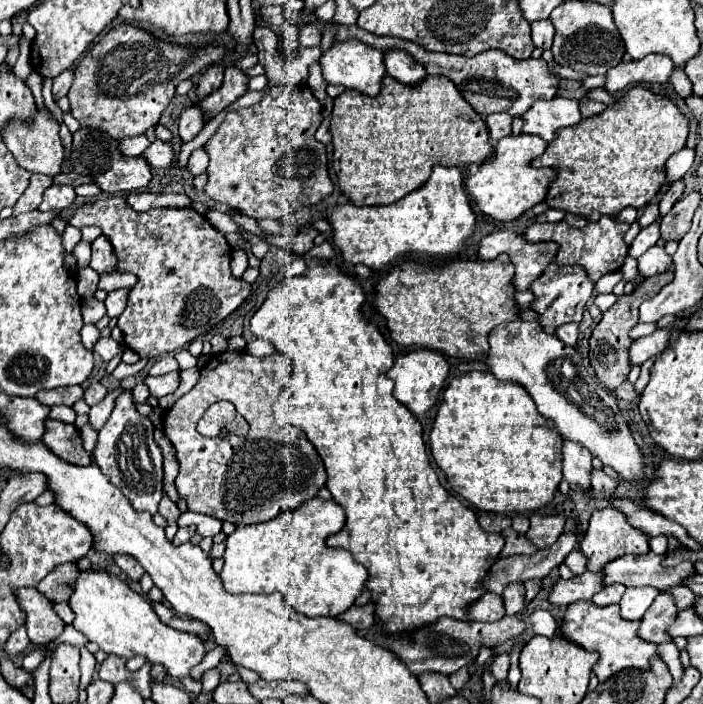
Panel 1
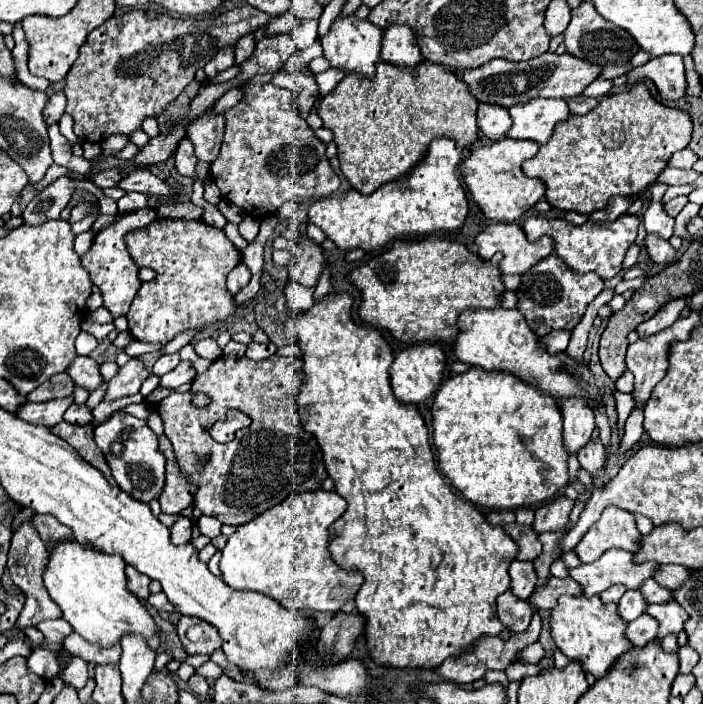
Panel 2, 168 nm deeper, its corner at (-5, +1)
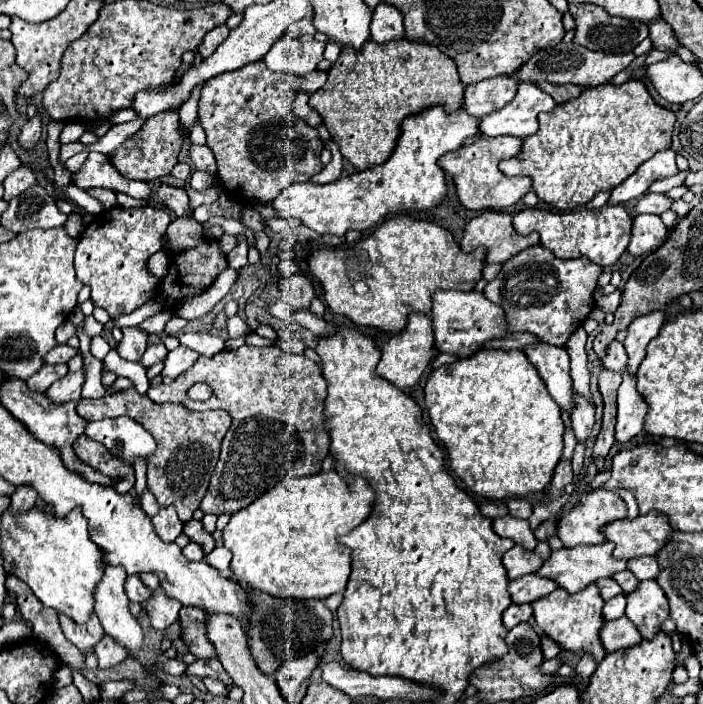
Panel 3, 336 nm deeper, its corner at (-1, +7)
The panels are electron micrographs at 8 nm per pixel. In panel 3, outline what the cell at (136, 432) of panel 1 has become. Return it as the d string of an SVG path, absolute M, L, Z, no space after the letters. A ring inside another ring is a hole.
M103 419L85 427L85 437L103 443L113 455L133 463L135 455L147 457L155 451L155 439L133 419Z

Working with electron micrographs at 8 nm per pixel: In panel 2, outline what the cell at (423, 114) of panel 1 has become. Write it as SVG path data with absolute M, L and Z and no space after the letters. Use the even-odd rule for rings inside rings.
M379 61L377 73L371 81L365 77L355 77L353 73L345 75L333 93L321 97L319 117L323 119L323 127L333 131L333 141L337 143L337 157L345 179L363 195L371 195L381 185L397 181L413 171L413 167L425 159L427 147L433 139L453 139L459 149L465 149L479 139L477 101L467 91L467 85L451 69L429 61L415 69L395 69L395 65Z

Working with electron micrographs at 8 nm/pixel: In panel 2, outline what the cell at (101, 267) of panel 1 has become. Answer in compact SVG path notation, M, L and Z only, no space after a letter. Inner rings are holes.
M151 207L139 209L139 221L137 221L135 215L125 215L125 217L121 217L117 223L113 223L113 225L109 225L107 229L99 231L99 233L95 235L95 239L93 239L93 247L89 249L89 253L85 253L85 255L81 257L83 267L85 267L85 269L89 271L89 275L91 275L91 281L93 281L93 283L101 289L101 293L103 293L103 305L111 311L113 317L127 315L127 311L129 311L129 307L131 307L131 301L133 301L135 293L137 293L139 287L141 287L141 281L139 281L139 277L137 277L139 267L135 265L135 261L133 261L131 255L127 253L123 235L125 235L127 231L133 231L133 229L137 227L137 223L139 223L139 227L145 227L145 225L149 225L149 223L155 221L155 219L157 219L157 213L155 213L155 209L151 209Z

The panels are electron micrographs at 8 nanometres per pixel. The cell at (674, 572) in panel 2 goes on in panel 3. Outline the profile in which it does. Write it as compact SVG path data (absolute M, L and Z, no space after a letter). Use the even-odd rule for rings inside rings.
M635 557L635 559L629 559L627 561L627 567L629 571L639 579L655 579L655 575L659 573L659 567L657 567L657 559L655 557Z

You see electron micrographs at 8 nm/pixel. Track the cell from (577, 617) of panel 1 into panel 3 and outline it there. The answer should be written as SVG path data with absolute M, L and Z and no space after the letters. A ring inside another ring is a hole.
M591 583L587 585L583 591L579 593L567 593L561 587L557 587L553 593L549 593L543 599L537 599L531 603L533 607L533 617L539 623L539 627L551 637L555 639L563 649L569 649L573 653L581 651L581 653L591 653L597 661L603 659L605 649L599 643L599 629L603 627L603 619L601 619L601 607L603 607L603 599L597 591L597 585Z

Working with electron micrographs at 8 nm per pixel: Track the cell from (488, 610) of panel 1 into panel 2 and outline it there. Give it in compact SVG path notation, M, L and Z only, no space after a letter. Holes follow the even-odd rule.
M505 591L503 595L497 597L497 613L499 619L505 627L509 627L511 631L521 631L527 629L529 621L531 621L531 607L527 601L519 601L517 597L513 597L511 591Z

